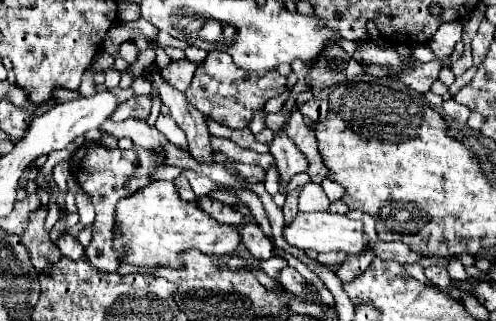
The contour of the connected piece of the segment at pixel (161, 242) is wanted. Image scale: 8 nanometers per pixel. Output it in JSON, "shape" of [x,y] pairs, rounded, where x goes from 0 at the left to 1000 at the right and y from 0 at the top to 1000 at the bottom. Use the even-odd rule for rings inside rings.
{"shape":[[[308,567],[236,636],[236,773],[260,773],[260,785],[244,798],[248,822],[361,835],[361,785],[377,773],[397,773],[421,798],[462,798],[474,785],[482,748],[478,710],[425,685],[393,629],[369,629],[349,567]]]}

